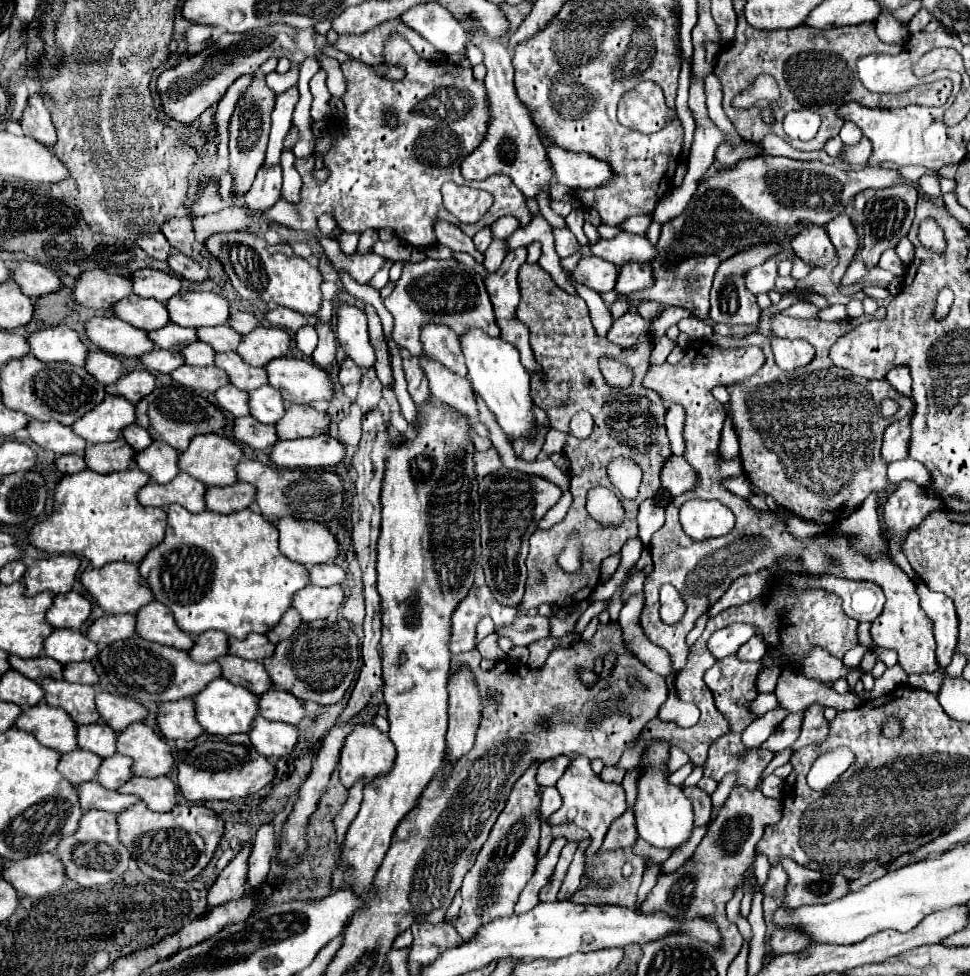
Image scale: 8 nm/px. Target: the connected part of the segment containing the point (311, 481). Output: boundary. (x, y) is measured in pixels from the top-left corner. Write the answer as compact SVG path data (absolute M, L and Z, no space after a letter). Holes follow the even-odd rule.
M241 459L237 463L239 481L251 483L257 487L255 501L263 515L273 515L275 519L291 515L309 521L333 521L345 513L345 489L341 479L331 471L315 471L315 469L283 469L273 465L261 465L259 461ZM249 473L249 475L245 475ZM287 473L287 475L279 475Z

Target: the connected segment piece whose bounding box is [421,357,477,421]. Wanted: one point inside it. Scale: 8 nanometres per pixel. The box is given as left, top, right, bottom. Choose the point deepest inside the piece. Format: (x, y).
(456, 391)

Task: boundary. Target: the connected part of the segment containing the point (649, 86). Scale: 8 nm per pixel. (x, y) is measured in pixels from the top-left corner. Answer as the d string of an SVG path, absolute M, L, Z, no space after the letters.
M643 81L635 89L627 91L619 101L617 119L637 131L655 133L665 127L671 119L677 117L677 111L671 111L665 105L661 87L653 81Z

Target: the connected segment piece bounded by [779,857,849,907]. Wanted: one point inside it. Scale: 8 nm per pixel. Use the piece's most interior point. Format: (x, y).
(804, 886)

